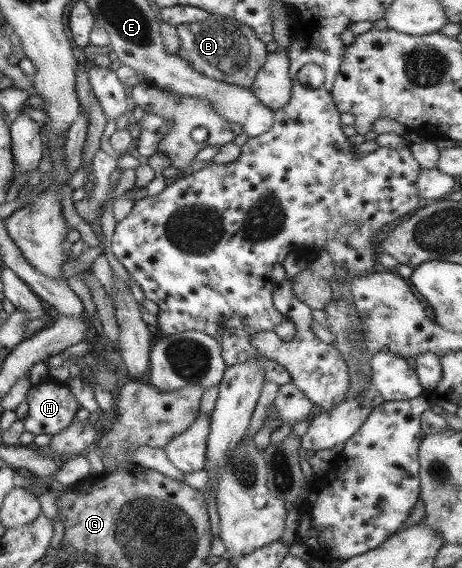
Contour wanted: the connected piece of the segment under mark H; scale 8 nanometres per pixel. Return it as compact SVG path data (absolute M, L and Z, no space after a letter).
M52 378L30 386L23 401L28 407L23 429L33 435L59 433L75 421L74 414L79 409L69 389Z

